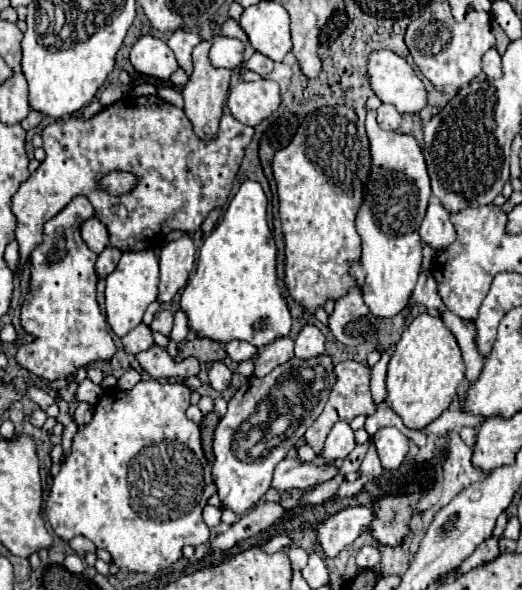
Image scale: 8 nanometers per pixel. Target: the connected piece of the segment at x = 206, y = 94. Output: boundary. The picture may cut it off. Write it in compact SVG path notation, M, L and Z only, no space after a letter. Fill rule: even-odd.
M201 42L195 50L193 50L193 74L189 78L189 82L185 84L183 88L183 100L185 100L185 114L187 118L191 120L193 124L193 132L197 134L197 138L205 140L205 138L217 138L217 132L219 132L219 120L223 116L223 106L225 106L225 100L227 100L227 94L229 94L229 80L231 80L231 70L225 70L225 68L213 68L209 64L209 44L211 42ZM203 128L209 128L211 134L207 136L203 132Z

